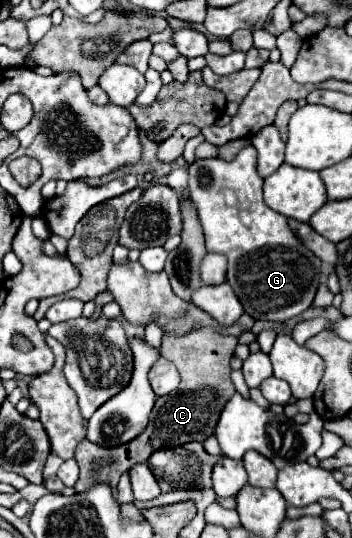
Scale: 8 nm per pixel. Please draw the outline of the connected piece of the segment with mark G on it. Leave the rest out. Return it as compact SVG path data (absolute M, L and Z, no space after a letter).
M253 146L243 148L231 162L205 158L189 166L189 194L203 226L207 252L227 256L227 282L249 316L285 322L313 304L321 280L321 260L299 242L287 218L263 202L261 186L263 178L257 174Z

